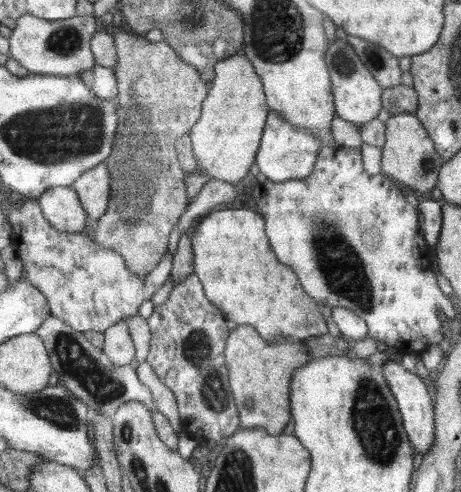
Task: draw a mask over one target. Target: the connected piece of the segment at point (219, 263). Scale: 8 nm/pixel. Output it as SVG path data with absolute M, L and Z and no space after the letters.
M251 209L219 210L208 213L205 218L201 220L198 227L194 230L194 233L192 233L191 244L194 252L194 274L198 276L198 280L202 282L206 298L208 298L208 300L210 300L210 302L212 302L212 304L226 316L226 320L232 320L232 322L236 322L238 325L246 324L252 326L266 343L274 343L278 337L289 339L296 343L306 340L310 338L310 336L316 337L326 334L328 332L328 327L326 327L326 317L320 312L318 302L304 292L304 289L300 286L300 282L298 282L298 278L296 278L296 274L294 274L288 266L284 266L284 264L280 264L280 262L276 260L272 248L268 246L268 238L266 238L266 234L264 234L264 228L265 220L262 218L262 215Z

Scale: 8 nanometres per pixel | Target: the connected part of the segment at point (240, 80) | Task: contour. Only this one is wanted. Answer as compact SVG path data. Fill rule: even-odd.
M242 50L217 64L215 78L209 85L210 94L204 99L199 122L190 134L198 159L193 173L206 173L212 179L234 185L250 172L256 160L269 106L262 81Z

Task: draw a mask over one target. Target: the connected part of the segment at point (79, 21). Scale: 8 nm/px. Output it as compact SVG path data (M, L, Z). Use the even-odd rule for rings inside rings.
M25 15L10 36L11 54L32 74L72 76L84 70L93 70L98 64L92 40L98 33L96 16L77 15L68 20L45 20L43 17Z

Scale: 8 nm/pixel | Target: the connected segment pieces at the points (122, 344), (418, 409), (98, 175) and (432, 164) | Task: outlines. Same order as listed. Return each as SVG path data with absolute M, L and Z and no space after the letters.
M122 320L104 334L103 350L115 366L137 365L137 348L132 338L130 320Z
M391 360L381 363L381 365L385 380L397 402L400 414L402 414L404 429L406 430L410 444L412 444L418 454L424 456L432 448L432 444L434 444L435 412L432 405L432 398L430 398L424 382L422 382L415 372L409 372L400 363Z
M102 163L99 167L85 172L73 186L80 193L88 216L100 220L107 214L111 206L111 182L111 168L108 163Z
M400 113L399 115L390 115L385 126L386 142L381 149L382 173L395 182L410 186L420 193L432 192L432 189L437 186L443 162L435 152L434 142L430 140L421 121L413 113Z

